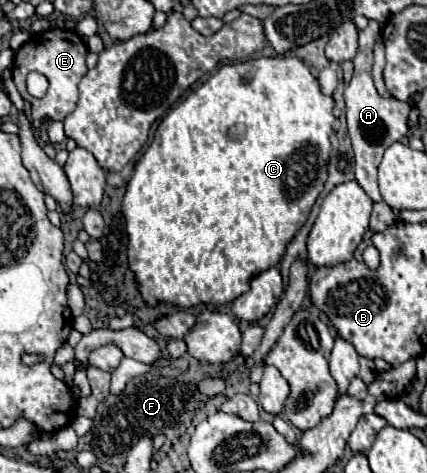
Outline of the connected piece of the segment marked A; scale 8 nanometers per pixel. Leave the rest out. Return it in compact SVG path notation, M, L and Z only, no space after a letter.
M369 21L367 29L359 31L359 49L353 59L355 73L343 93L345 107L347 107L347 129L349 129L349 137L351 137L353 151L355 151L355 177L357 177L357 183L363 187L363 191L373 201L381 201L379 185L377 185L377 165L381 163L385 149L407 135L407 131L409 131L407 121L409 121L409 113L411 113L411 103L397 101L395 97L385 99L377 93L377 89L373 85L373 79L371 79L373 45L375 45L377 37L381 35L381 31L383 31L383 27L377 21Z

